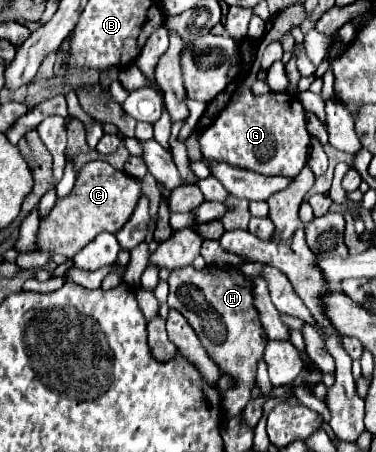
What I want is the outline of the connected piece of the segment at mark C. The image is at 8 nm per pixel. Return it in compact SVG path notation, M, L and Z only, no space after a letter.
M92 161L80 169L70 197L58 199L54 209L50 211L50 217L40 223L38 247L72 259L102 231L116 233L118 229L122 229L130 215L134 213L138 199L140 199L140 181L128 177L122 171L116 171L106 161Z

